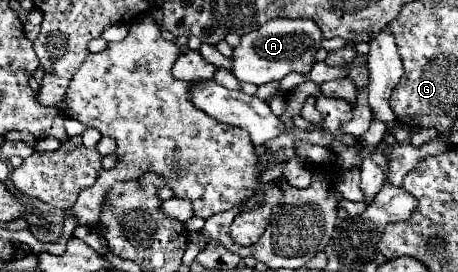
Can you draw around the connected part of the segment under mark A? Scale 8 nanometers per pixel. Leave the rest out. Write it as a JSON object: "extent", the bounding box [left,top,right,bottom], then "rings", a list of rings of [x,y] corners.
{"extent":[233,18,323,86],"rings":[[[275,18],[271,22],[265,22],[259,30],[249,32],[241,38],[241,44],[235,48],[235,56],[233,56],[233,74],[239,82],[251,82],[257,86],[267,82],[279,82],[289,72],[309,74],[315,64],[317,36],[321,48],[323,36],[317,22],[313,20]]]}

